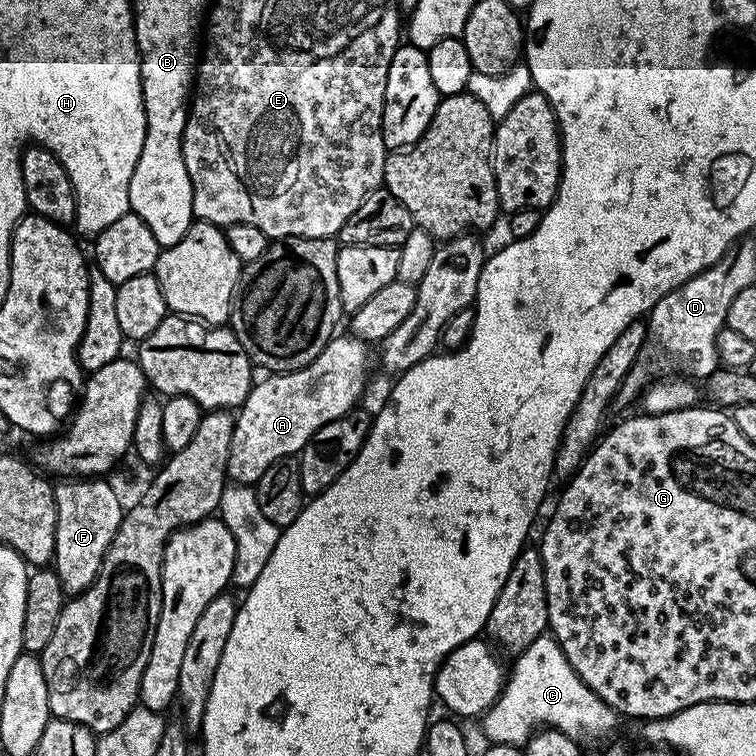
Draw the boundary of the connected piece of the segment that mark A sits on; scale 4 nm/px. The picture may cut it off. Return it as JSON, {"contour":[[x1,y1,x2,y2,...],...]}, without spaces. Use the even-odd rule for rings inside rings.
{"contour":[[336,334,305,368,257,379,235,413,236,425,228,459,229,481,254,486,284,456,296,456,326,422,334,422,357,407,368,380,368,348,351,334]]}

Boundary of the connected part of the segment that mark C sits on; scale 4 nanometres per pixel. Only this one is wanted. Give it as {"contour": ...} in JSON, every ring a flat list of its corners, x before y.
{"contour":[[550,634,534,638,524,652,515,657,516,665,507,673,500,697,482,717,484,732,494,744,527,745,537,726,556,728,567,736,604,736,612,724,614,713,578,678,574,666,566,662,566,654]]}

